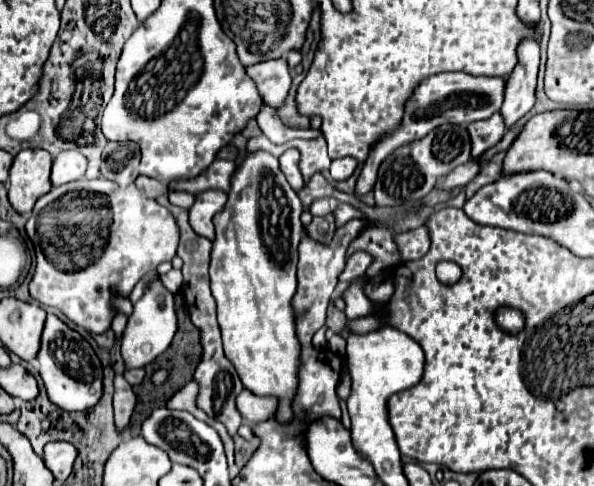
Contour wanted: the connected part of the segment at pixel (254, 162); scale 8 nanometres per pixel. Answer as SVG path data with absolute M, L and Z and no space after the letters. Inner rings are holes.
M249 153L241 167L233 173L229 201L225 209L215 217L217 239L213 241L211 253L211 291L217 301L217 317L223 335L223 349L227 359L235 365L241 383L259 397L277 397L277 411L273 417L277 423L285 425L295 419L293 399L299 387L299 367L301 367L301 343L295 333L295 315L291 299L297 291L297 247L303 237L303 225L299 221L303 207L297 193L287 183L279 169L279 161L265 153ZM273 253L281 253L277 265Z

